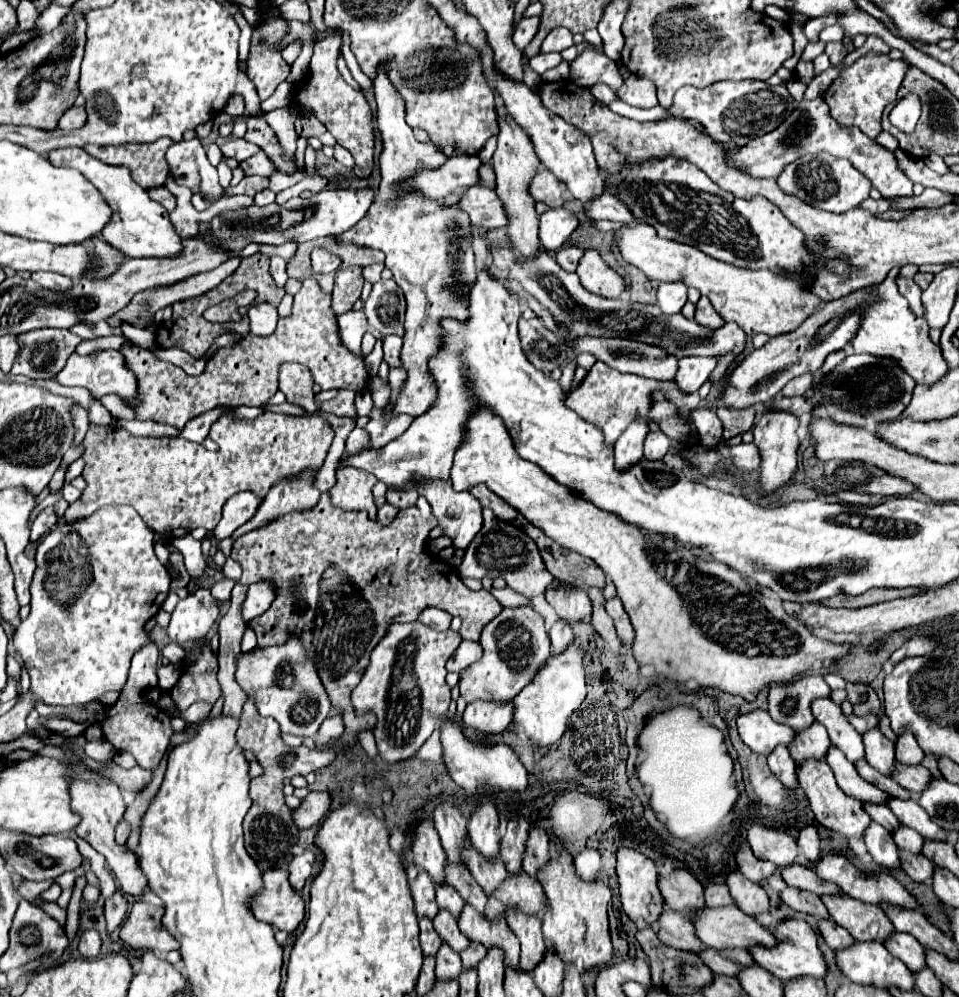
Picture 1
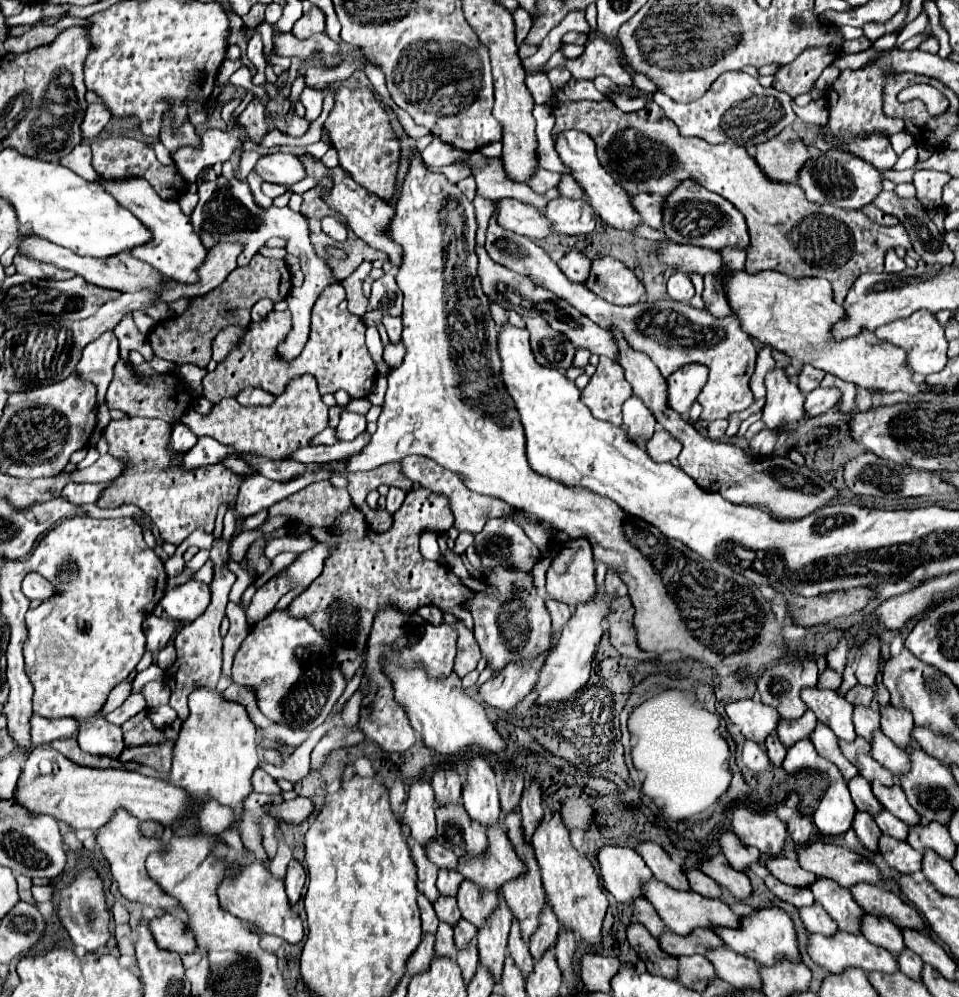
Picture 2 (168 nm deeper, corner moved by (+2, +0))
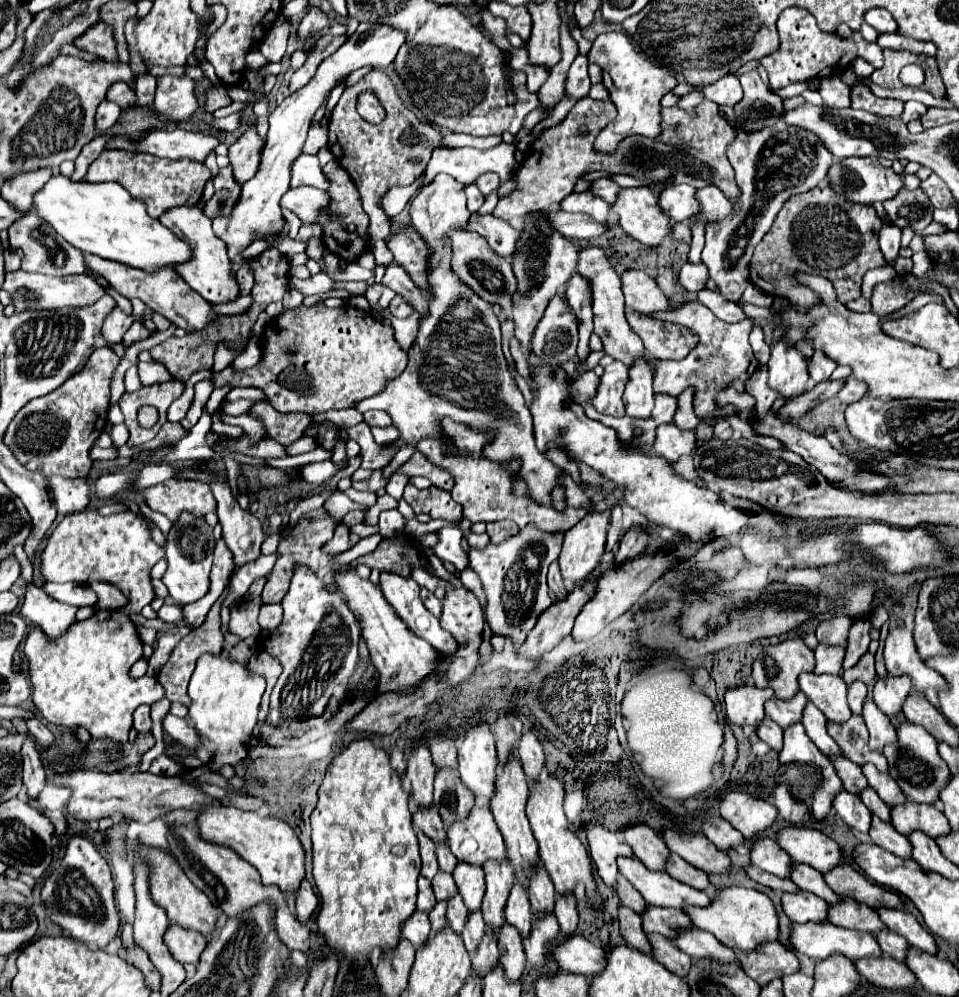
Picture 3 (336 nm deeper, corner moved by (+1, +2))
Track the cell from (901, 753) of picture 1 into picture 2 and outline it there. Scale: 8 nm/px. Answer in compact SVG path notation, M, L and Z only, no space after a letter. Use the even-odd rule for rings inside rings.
M889 704L881 708L881 730L899 748L909 748L913 740L913 718L907 710L895 710Z

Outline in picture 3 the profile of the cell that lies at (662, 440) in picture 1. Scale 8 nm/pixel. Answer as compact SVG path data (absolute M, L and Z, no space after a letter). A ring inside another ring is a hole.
M662 424L656 432L654 452L674 464L680 456L692 454L696 448L696 430L680 430L674 424Z

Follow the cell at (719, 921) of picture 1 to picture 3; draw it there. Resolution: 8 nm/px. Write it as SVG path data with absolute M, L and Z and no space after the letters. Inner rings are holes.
M618 856L618 870L624 878L632 882L632 886L642 894L648 904L664 906L664 908L678 908L684 906L706 906L710 904L710 896L704 892L678 882L676 878L668 876L664 870L648 870L636 858Z

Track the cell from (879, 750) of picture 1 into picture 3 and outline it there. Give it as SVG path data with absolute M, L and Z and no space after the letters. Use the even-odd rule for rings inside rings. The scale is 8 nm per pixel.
M856 680L848 686L848 706L854 714L862 714L862 704L866 700L866 684Z

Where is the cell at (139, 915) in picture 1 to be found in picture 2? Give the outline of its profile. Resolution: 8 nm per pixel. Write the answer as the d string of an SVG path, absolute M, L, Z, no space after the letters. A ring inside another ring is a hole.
M165 912L157 918L151 918L147 924L157 946L161 946L163 950L171 950L179 954L195 952L195 940L191 938L191 934L187 934L183 916Z

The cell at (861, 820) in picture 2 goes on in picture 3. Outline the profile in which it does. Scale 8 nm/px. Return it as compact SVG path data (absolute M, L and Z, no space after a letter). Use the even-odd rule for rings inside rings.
M842 788L832 800L832 808L850 828L856 828L860 832L868 832L872 812L864 806L864 802L860 800L858 794L850 794Z

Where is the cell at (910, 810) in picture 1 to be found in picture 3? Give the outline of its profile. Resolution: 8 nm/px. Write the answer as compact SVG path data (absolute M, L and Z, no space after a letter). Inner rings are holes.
M864 764L860 766L868 784L878 792L878 796L888 804L888 806L896 806L896 804L902 804L906 802L904 794L900 792L898 784L892 780L892 776L888 772L878 772L874 764Z

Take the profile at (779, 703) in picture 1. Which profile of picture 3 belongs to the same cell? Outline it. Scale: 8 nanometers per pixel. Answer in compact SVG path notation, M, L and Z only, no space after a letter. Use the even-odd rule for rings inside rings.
M792 638L784 640L776 646L766 646L756 660L752 662L752 678L756 686L772 688L776 692L776 698L788 700L798 692L798 676L802 672L812 672L814 670L814 652L804 644L802 638Z

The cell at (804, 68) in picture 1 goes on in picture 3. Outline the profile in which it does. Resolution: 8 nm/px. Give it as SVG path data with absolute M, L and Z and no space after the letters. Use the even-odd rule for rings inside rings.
M786 8L778 18L778 32L780 48L760 60L760 64L768 70L770 86L776 90L794 82L808 82L812 78L832 76L836 68L850 68L856 58L870 62L874 68L884 66L882 48L878 44L864 42L860 32L854 32L850 38L840 38L838 34L822 32L816 24L816 18L804 8Z

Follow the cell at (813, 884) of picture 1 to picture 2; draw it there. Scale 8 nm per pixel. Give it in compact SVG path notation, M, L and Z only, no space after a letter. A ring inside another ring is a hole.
M785 856L769 858L767 868L777 880L781 880L785 884L793 884L793 886L811 886L817 880L817 876L803 870L797 864L797 860L791 860L791 858L785 858Z

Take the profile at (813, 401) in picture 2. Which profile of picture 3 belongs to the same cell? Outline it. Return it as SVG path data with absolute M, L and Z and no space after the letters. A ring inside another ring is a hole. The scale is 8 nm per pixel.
M848 378L848 384L840 390L838 398L846 404L852 404L852 402L858 402L864 394L868 392L868 386L862 382L862 380L856 380L856 378Z

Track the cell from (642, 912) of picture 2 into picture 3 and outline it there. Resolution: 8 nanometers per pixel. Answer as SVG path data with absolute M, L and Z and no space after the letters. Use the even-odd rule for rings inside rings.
M618 876L618 880L616 880L616 894L618 894L618 898L624 906L632 908L638 914L644 912L644 908L646 908L644 898L640 896L640 892L628 880L624 880L624 876Z

